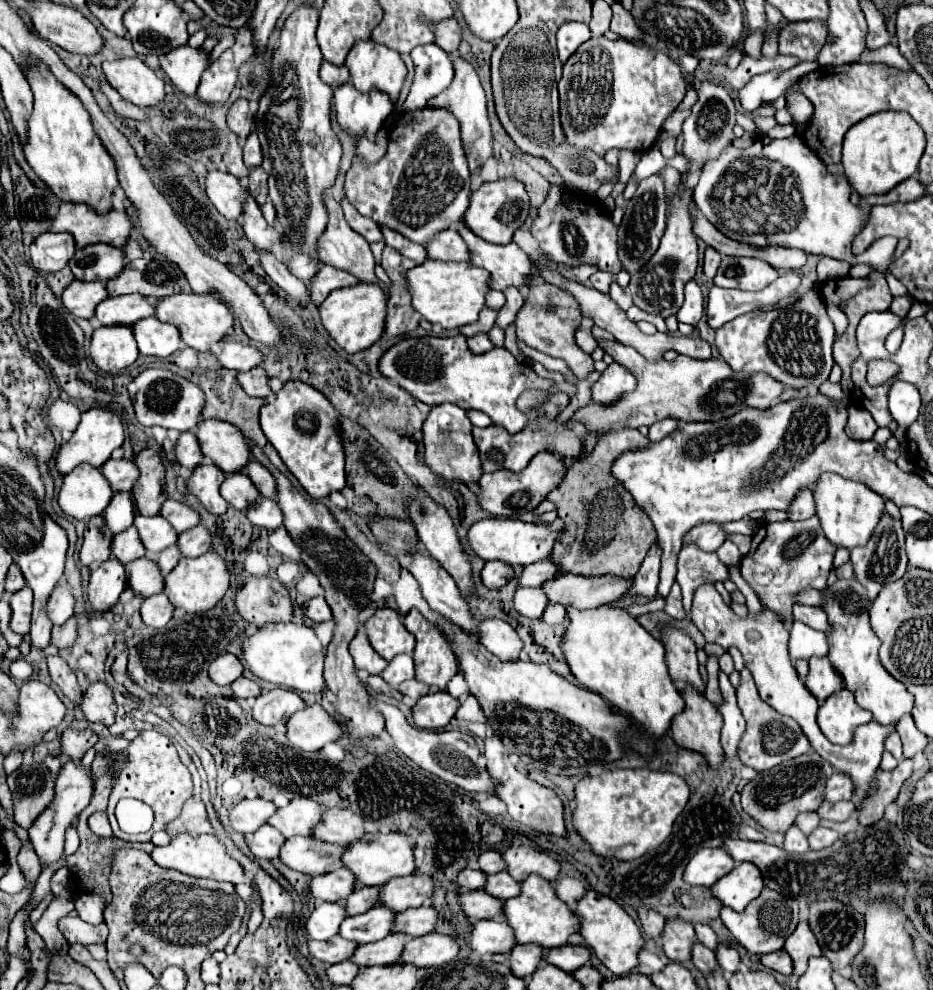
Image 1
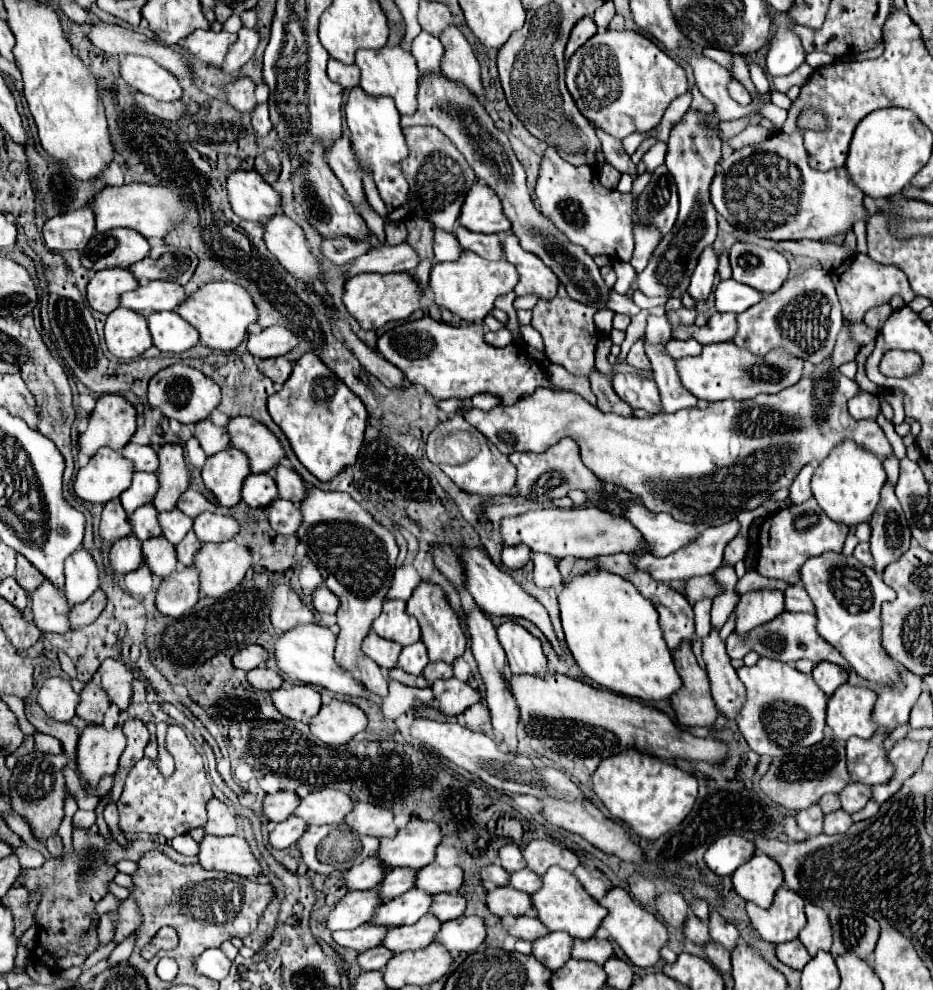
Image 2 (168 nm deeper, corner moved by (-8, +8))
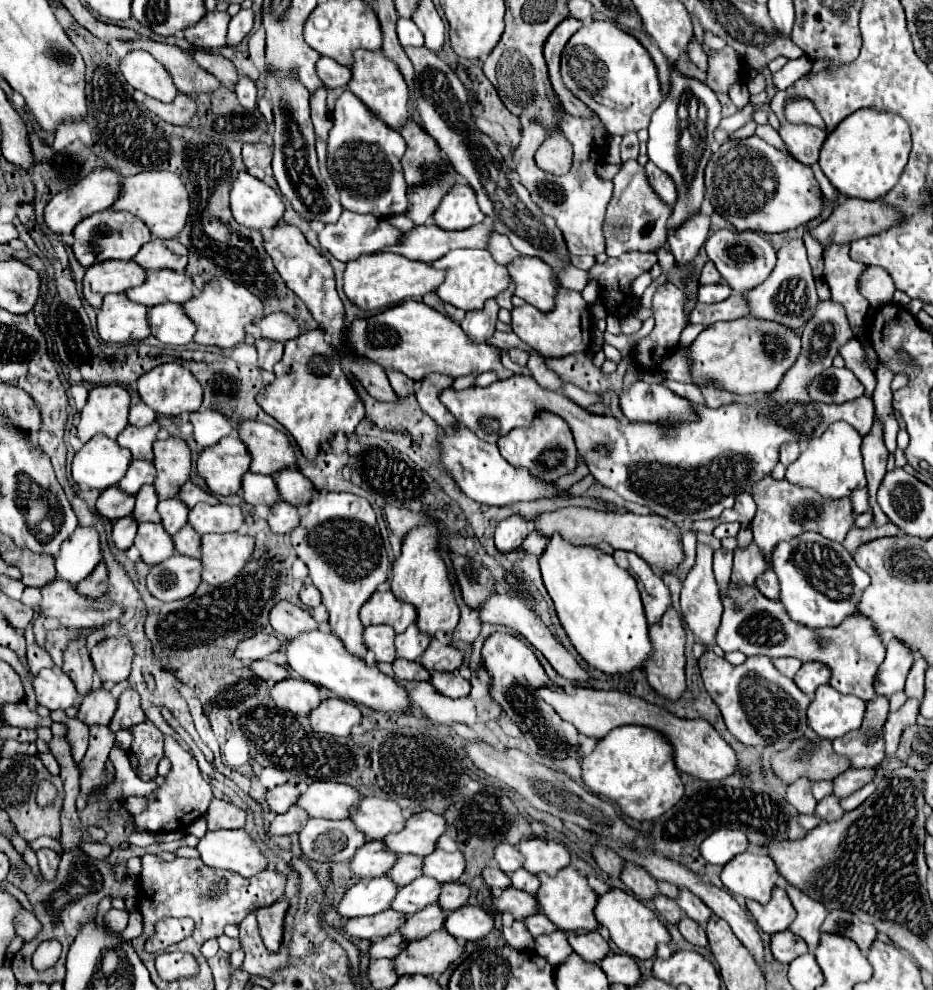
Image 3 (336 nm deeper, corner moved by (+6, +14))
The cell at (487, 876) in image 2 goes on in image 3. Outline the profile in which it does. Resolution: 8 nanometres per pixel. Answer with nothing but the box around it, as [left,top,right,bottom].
[482,868,512,890]

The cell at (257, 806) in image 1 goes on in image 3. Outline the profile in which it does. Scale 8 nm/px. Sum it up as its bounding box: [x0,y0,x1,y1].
[266,784,300,814]

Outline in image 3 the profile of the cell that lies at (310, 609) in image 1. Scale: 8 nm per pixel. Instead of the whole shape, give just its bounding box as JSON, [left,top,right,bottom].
[300,582,320,608]

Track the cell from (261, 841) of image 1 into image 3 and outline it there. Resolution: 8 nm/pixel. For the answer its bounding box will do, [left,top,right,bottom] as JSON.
[268,806,310,836]

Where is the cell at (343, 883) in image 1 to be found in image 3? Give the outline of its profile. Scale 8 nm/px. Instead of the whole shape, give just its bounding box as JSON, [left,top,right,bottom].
[350,840,398,878]

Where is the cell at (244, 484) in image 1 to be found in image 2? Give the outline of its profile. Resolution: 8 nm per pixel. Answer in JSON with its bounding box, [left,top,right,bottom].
[242,474,278,508]

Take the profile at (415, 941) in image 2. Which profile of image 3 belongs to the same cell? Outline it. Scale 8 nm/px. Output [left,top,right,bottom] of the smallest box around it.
[400,904,446,942]

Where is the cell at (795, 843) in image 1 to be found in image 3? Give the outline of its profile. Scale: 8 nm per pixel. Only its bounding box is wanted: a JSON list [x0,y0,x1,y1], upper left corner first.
[786,778,816,814]

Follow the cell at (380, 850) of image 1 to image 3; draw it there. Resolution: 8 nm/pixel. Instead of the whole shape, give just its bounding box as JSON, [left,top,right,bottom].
[384,810,446,856]

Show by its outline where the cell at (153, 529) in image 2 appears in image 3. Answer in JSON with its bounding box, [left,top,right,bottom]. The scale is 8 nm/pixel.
[132,484,160,522]

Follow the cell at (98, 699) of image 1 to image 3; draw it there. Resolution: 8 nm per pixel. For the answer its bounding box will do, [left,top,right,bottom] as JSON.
[90,636,134,684]

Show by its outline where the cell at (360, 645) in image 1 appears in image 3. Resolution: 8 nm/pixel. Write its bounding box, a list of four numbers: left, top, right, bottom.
[364,626,396,664]

